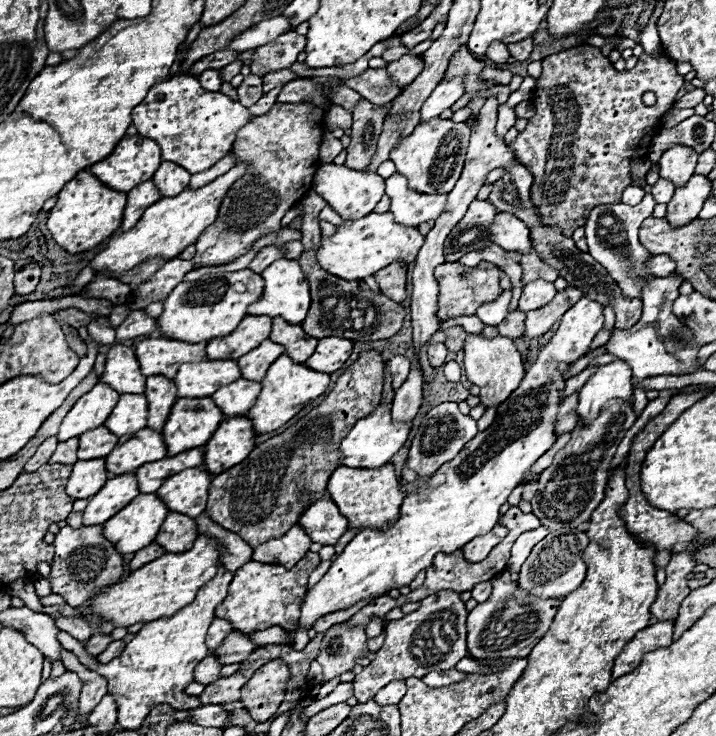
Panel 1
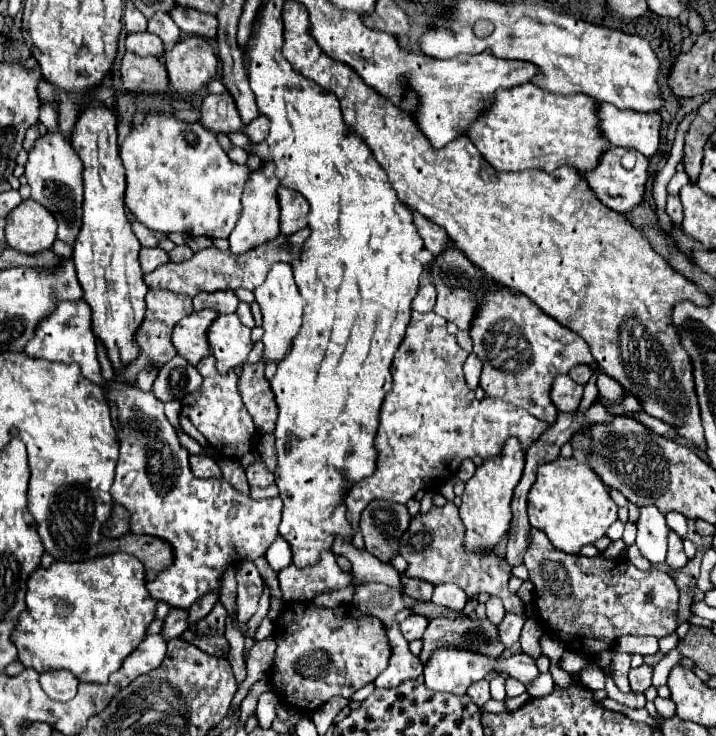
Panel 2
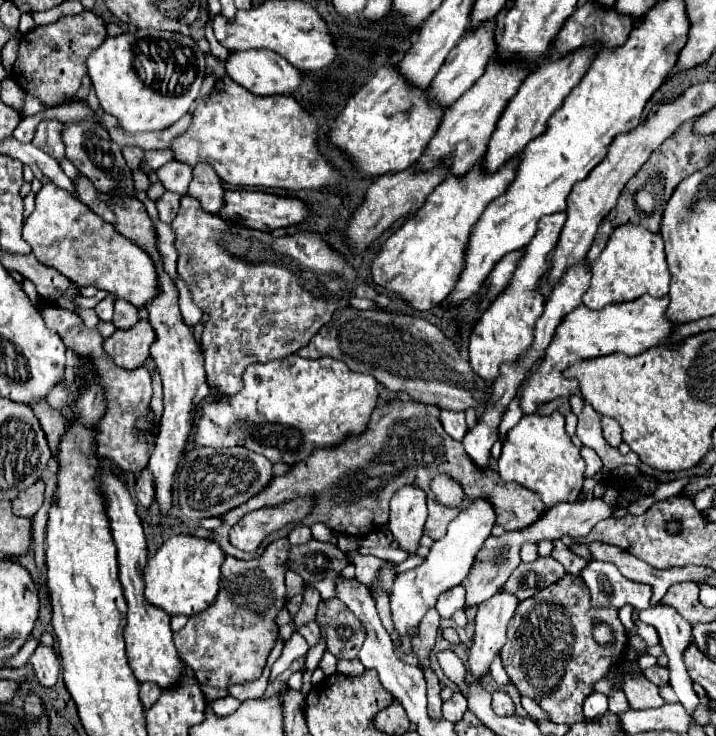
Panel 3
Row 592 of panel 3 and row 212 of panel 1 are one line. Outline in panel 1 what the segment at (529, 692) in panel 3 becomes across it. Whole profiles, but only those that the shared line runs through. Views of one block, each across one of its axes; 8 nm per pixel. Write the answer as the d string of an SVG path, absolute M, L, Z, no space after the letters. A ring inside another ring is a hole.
M578 46L564 50L542 60L542 76L536 82L532 104L536 108L534 118L528 120L528 126L518 132L516 140L508 148L516 154L516 160L526 166L532 176L532 204L538 208L538 216L544 226L558 226L564 236L584 226L588 212L598 204L616 204L622 202L622 192L628 186L638 186L630 174L632 162L642 164L648 156L652 138L662 128L662 116L676 102L676 94L684 84L684 76L676 72L676 62L666 56L654 58L652 54L642 54L638 64L632 70L618 72L600 54L600 48ZM644 92L656 94L656 104L646 106L642 102Z

